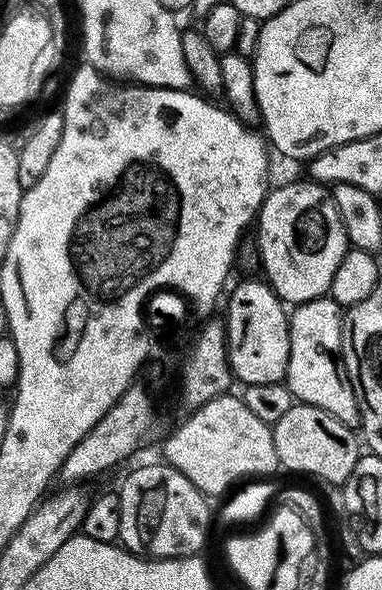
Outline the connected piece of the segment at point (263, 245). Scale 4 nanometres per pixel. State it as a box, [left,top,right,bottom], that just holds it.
[256,182,348,306]

